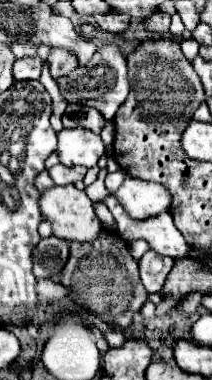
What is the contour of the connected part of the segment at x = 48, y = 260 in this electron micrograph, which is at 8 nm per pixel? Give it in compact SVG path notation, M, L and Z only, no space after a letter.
M56 236L40 240L32 254L34 276L36 278L52 278L52 276L60 274L68 260L68 254L70 254L70 248L68 248L66 240L60 240Z

